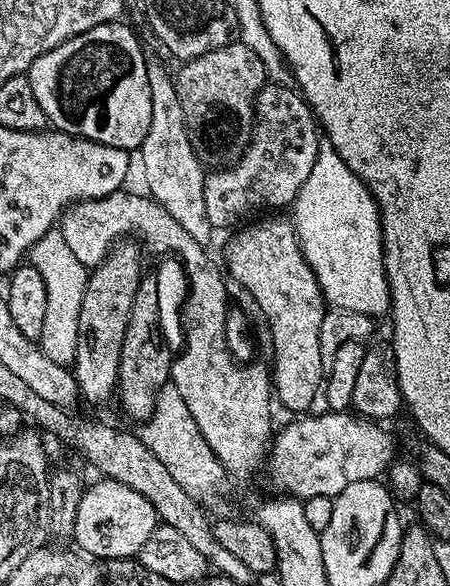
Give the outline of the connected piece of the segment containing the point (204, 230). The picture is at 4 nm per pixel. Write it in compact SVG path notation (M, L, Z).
M155 59L148 60L147 74L149 75L149 91L153 99L153 115L149 119L143 144L137 150L137 156L143 160L143 177L147 180L146 192L193 239L204 243L210 242L213 230L205 215L205 187L203 178L205 166L197 159L191 146L189 131L185 127L185 111L181 111L181 99L177 95L175 78L163 65L158 65Z

